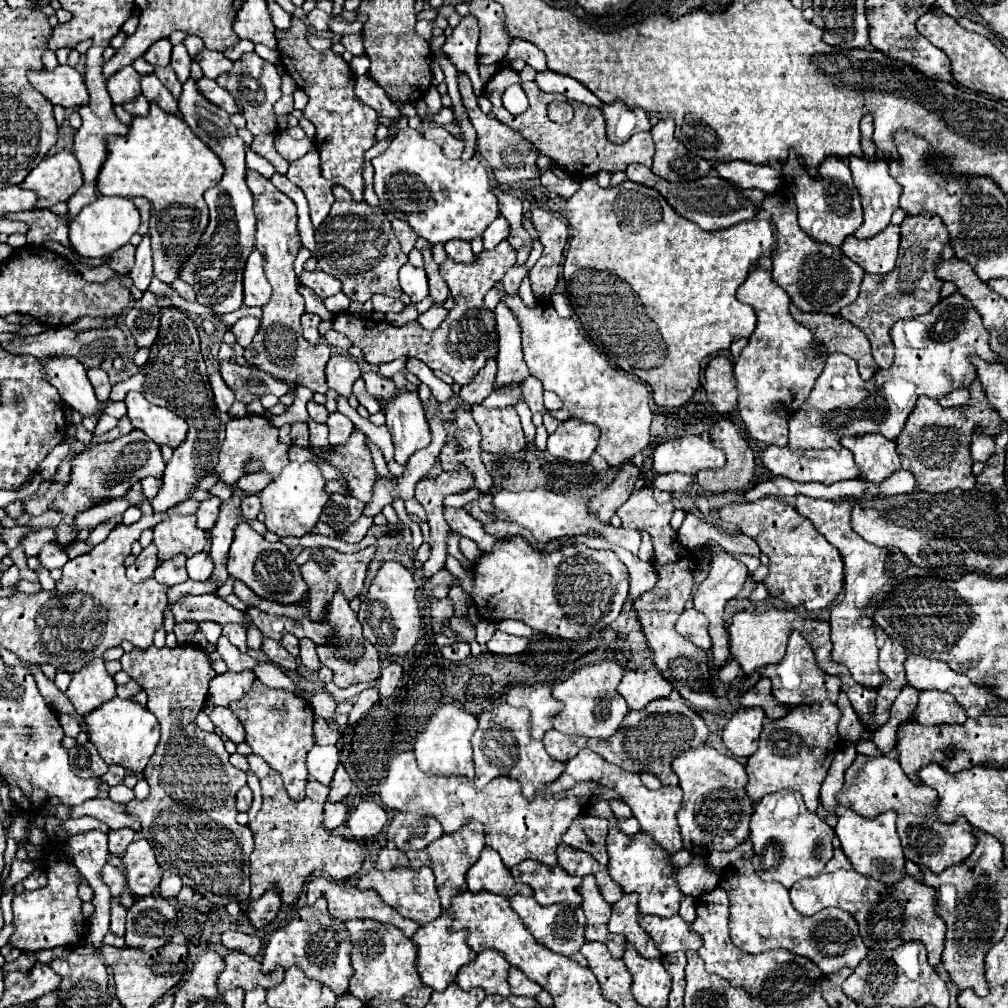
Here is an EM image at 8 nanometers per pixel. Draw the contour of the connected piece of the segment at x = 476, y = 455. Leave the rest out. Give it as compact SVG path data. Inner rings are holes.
M468 412L456 414L454 424L450 424L446 430L450 432L450 440L446 442L446 448L442 448L440 452L442 470L454 472L458 464L464 464L466 468L470 468L470 474L474 476L474 488L486 494L492 486L492 476L480 460L480 432L472 416Z

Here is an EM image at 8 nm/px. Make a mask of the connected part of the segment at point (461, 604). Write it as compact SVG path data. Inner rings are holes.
M450 586L450 594L448 594L448 598L452 600L454 614L456 614L456 616L466 616L466 618L468 618L468 608L470 608L470 602L468 602L466 592L464 592L460 586Z

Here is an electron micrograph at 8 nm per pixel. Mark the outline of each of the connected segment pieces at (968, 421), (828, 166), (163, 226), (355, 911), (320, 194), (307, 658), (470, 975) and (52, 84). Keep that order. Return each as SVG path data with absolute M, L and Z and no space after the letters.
M974 380L974 384L971 384L968 390L971 393L970 397L979 398L970 400L966 406L960 408L942 408L938 400L920 396L916 408L906 420L904 430L896 438L896 452L902 460L902 468L914 474L920 492L938 494L938 492L948 492L952 488L962 488L962 490L974 488L976 478L972 474L972 458L970 458L972 436L978 428L990 436L998 436L1002 432L1002 420L990 408L978 380Z
M790 150L786 162L782 162L782 174L796 198L800 228L808 232L814 240L826 242L830 246L842 246L842 242L862 226L864 218L862 218L860 196L856 186L852 184L852 174L844 158L828 156L818 166L818 172L810 176L798 162L794 150Z
M150 104L150 112L144 118L134 118L126 136L108 136L106 140L108 156L100 168L96 186L104 196L144 196L152 204L150 236L154 252L154 276L162 282L174 282L178 278L178 268L182 260L196 250L202 232L208 224L208 208L202 198L206 188L212 188L222 178L222 162L218 156L184 124L182 118L174 114L164 114L158 104Z
M314 878L306 886L306 898L308 898L306 902L312 906L320 896L324 896L328 900L330 916L334 916L340 922L348 922L352 918L360 918L360 920L370 918L370 920L378 920L378 922L388 922L388 924L394 924L396 928L400 928L406 938L412 938L416 934L416 930L420 928L418 922L412 922L410 918L404 918L398 912L394 912L394 908L382 904L382 900L378 900L376 892L362 892L356 886L352 886L350 882L332 882L332 880L326 880L326 878Z
M316 148L306 152L302 158L290 162L290 170L286 174L296 186L302 188L302 192L308 198L310 204L310 218L314 228L318 228L324 218L330 212L330 206L334 202L334 182L326 180L320 170L320 154Z
M308 638L300 640L300 662L302 662L302 666L306 666L310 670L318 670L320 668L318 654L316 654L316 646Z
M482 950L476 960L466 964L458 976L456 984L462 990L470 988L484 988L486 994L500 994L500 996L510 996L510 986L508 986L508 964L502 954Z
M58 66L56 70L30 70L28 82L50 100L66 110L80 108L88 102L88 90L82 74L70 66Z

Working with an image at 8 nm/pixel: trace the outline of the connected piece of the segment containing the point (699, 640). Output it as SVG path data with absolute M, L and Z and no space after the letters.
M686 608L676 622L676 630L678 630L678 634L682 634L690 642L694 642L698 648L710 650L712 642L708 636L708 620L702 612L698 612L694 608Z

